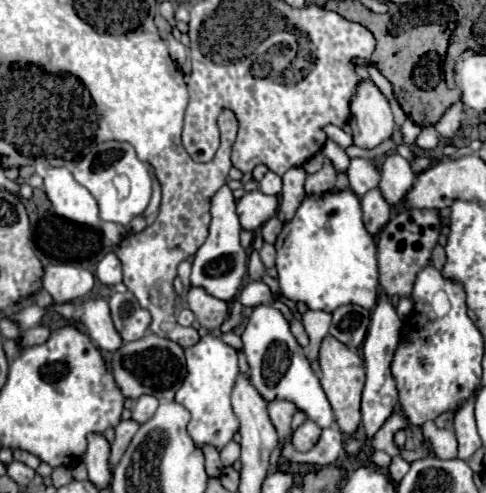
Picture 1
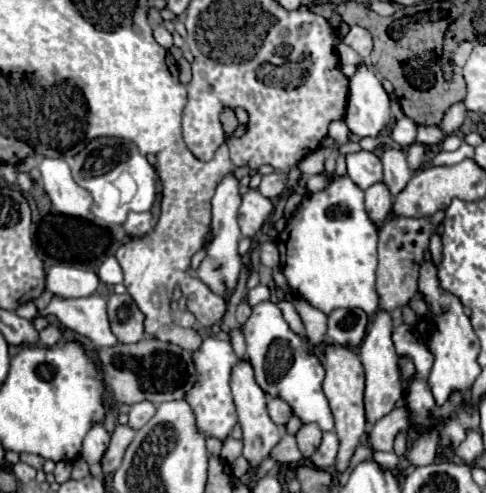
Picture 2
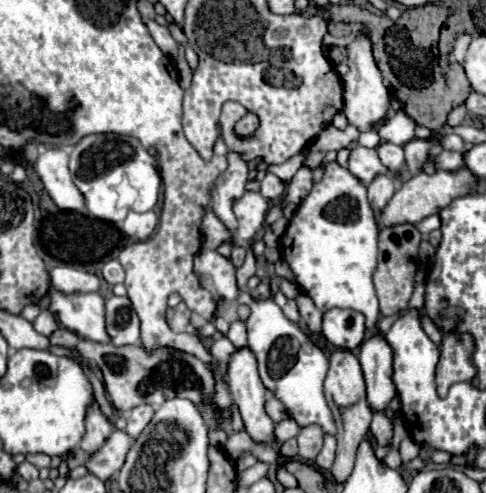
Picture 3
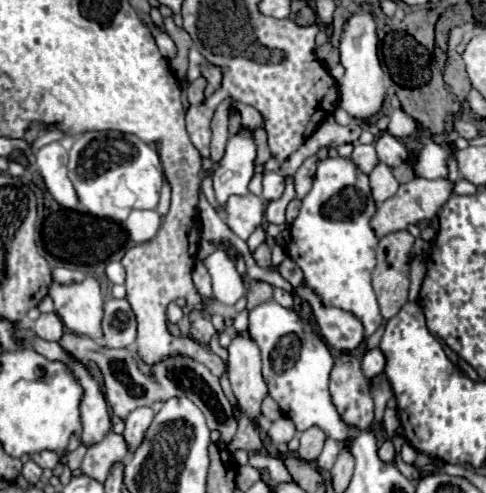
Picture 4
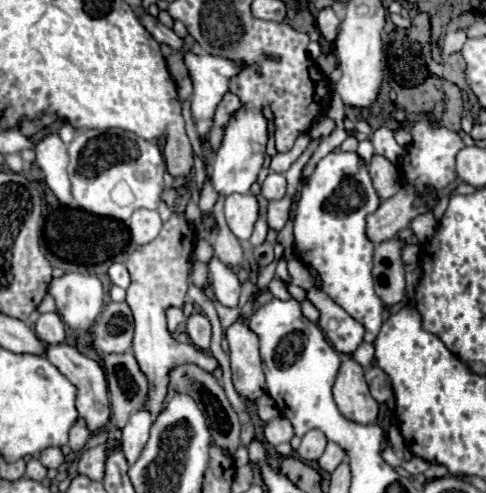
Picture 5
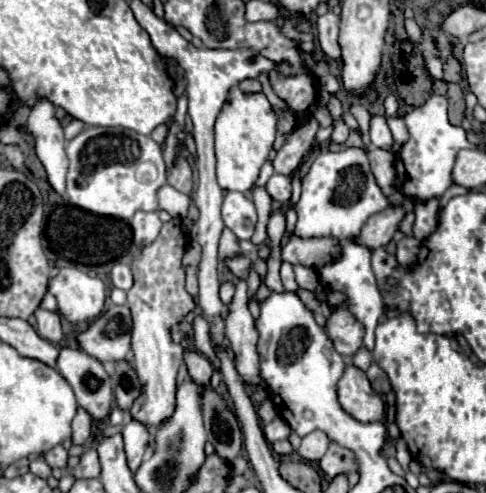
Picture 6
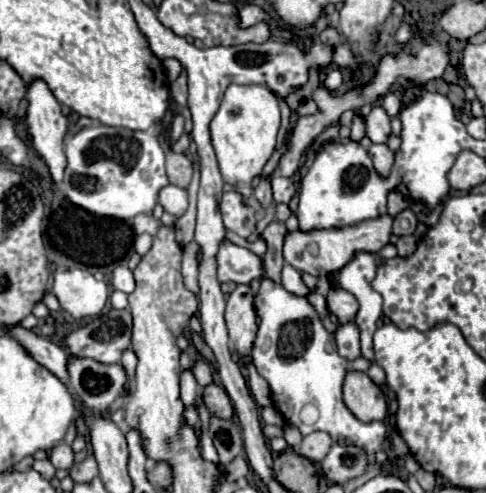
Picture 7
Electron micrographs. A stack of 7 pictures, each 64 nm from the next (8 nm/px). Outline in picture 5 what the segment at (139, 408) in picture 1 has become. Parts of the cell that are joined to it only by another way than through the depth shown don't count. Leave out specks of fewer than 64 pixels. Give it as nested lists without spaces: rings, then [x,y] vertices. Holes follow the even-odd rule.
[[[138,410],[130,416],[128,424],[124,426],[124,430],[122,430],[122,452],[128,460],[128,464],[134,464],[140,458],[140,454],[148,442],[152,422],[154,422],[154,416],[150,412]]]

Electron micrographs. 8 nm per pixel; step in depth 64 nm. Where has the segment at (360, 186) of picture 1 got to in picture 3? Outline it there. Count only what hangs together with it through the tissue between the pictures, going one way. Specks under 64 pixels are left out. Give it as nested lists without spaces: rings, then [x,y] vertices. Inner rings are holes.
[[[356,146],[352,152],[350,152],[350,160],[348,160],[348,168],[350,172],[364,180],[366,184],[376,176],[376,174],[382,174],[386,172],[386,168],[382,166],[378,154],[376,154],[376,148],[364,148],[364,146]]]

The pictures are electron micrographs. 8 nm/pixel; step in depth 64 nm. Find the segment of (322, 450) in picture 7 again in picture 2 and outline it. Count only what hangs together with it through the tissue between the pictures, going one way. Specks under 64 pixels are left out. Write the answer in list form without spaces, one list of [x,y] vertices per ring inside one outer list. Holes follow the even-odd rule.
[[[304,424],[298,430],[298,434],[296,434],[296,442],[298,442],[298,448],[300,448],[304,458],[312,456],[318,450],[320,442],[322,442],[322,430],[320,430],[320,426],[318,424]]]

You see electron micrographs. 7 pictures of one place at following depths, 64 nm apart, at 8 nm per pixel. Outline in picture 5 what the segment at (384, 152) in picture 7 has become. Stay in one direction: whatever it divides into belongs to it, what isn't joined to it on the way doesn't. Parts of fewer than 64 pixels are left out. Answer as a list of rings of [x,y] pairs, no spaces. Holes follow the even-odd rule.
[[[374,154],[370,164],[368,164],[368,172],[370,172],[374,188],[376,188],[376,192],[378,192],[378,196],[382,200],[392,198],[400,190],[400,186],[402,186],[396,164],[390,162],[386,156]]]

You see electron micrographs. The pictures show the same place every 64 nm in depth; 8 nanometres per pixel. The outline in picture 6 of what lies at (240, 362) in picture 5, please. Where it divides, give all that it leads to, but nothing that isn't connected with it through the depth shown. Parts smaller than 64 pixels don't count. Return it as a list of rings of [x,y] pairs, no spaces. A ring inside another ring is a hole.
[[[240,280],[236,286],[236,294],[228,304],[226,338],[230,340],[238,374],[246,384],[254,386],[254,384],[260,384],[262,380],[258,374],[258,356],[256,356],[258,330],[248,308],[248,300],[250,296],[248,296],[246,282]]]

